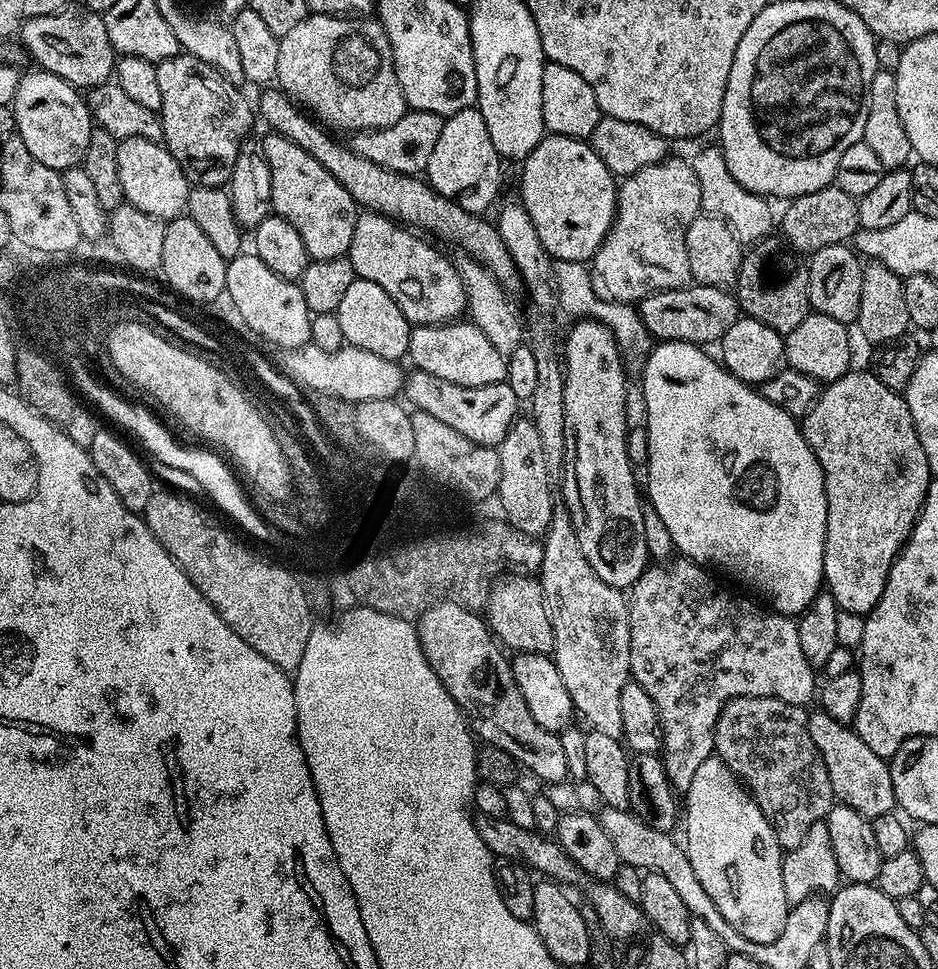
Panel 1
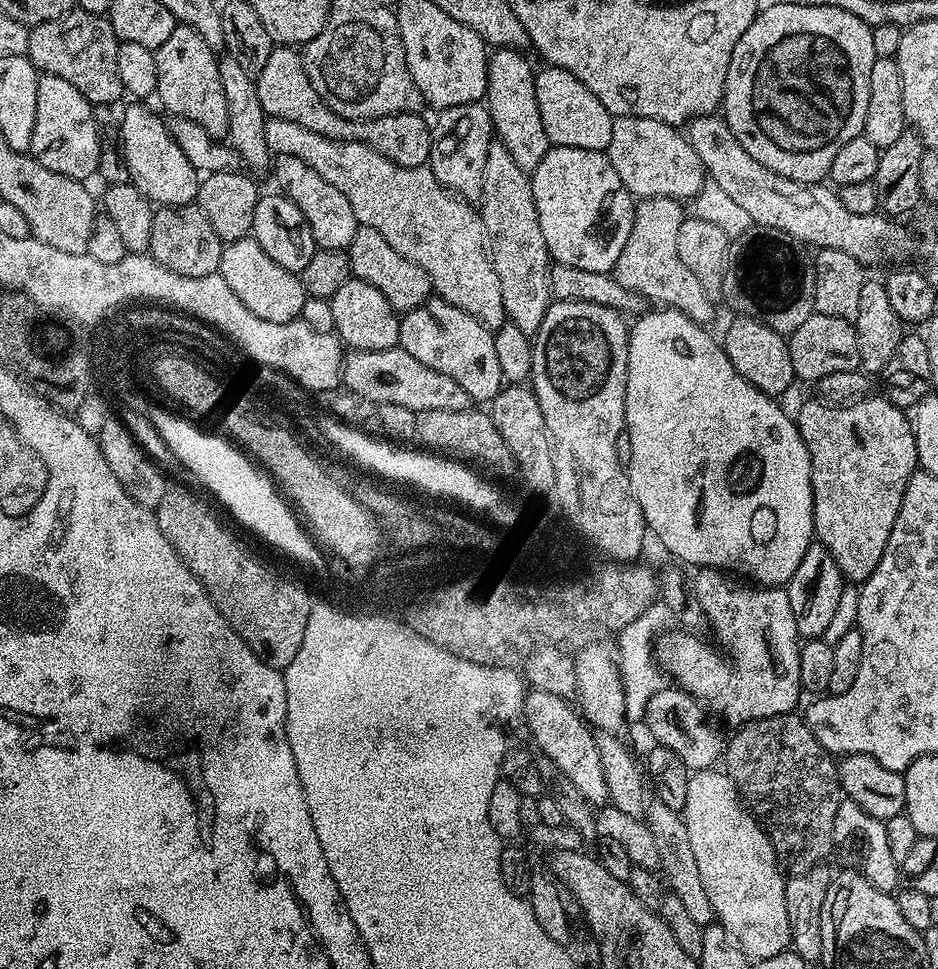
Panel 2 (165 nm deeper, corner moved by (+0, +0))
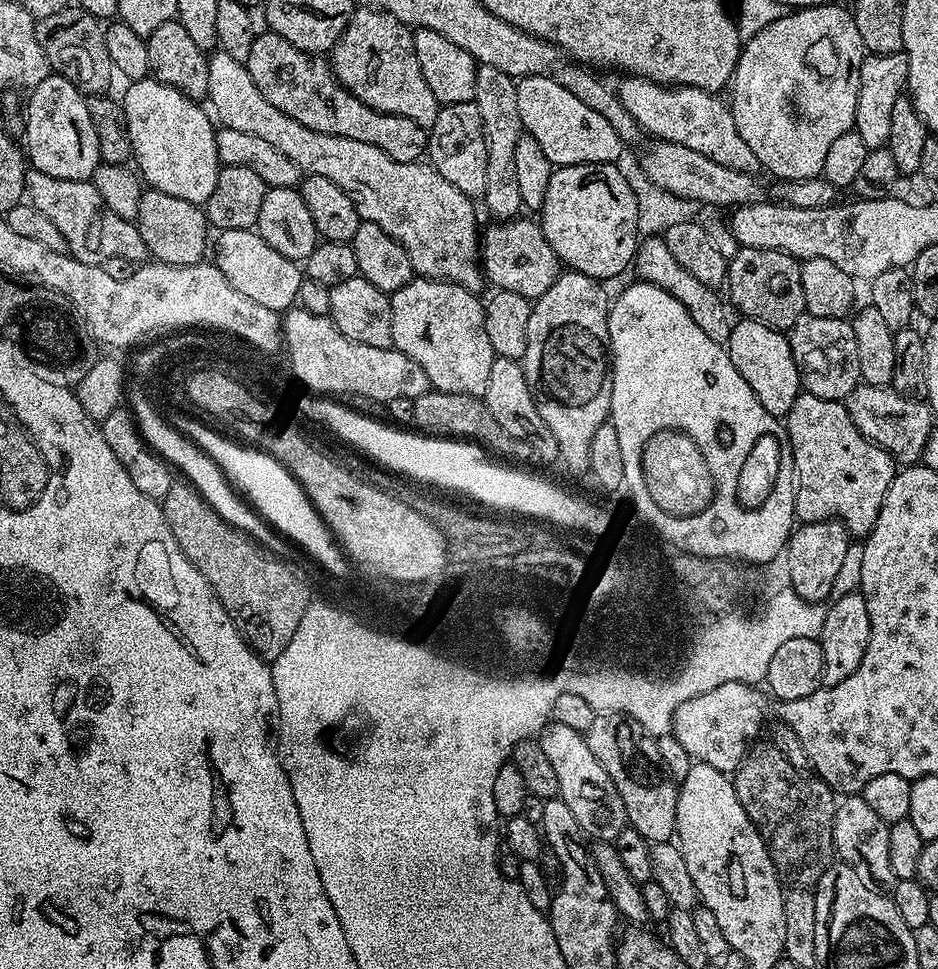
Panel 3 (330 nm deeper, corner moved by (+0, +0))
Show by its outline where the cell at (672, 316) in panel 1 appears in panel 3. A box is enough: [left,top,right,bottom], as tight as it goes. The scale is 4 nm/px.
[478,218,562,302]

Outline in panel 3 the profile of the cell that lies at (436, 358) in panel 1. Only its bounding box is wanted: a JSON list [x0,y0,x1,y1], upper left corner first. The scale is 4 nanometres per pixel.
[391,278,494,397]

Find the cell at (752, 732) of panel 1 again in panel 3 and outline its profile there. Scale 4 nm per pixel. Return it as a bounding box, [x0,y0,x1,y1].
[731,747,837,889]

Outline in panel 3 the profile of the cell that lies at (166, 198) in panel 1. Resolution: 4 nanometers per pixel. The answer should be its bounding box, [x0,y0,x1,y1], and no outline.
[122,78,222,206]

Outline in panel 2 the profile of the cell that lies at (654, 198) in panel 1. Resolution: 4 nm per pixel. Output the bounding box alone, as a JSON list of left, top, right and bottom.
[614,196,717,326]

